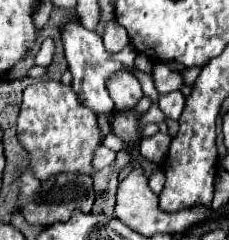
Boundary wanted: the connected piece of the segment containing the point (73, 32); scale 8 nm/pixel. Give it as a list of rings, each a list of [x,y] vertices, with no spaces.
[[[66,21],[64,29],[62,29],[62,41],[64,41],[66,59],[68,59],[68,65],[70,65],[70,71],[72,71],[72,89],[76,89],[78,99],[86,107],[90,107],[92,111],[96,111],[96,113],[107,114],[112,111],[114,103],[110,95],[108,95],[106,83],[108,83],[108,79],[112,75],[116,75],[120,71],[134,73],[136,51],[130,45],[126,45],[120,53],[108,53],[104,49],[102,37],[98,37],[96,33],[84,29],[80,23],[72,23],[72,21]]]

